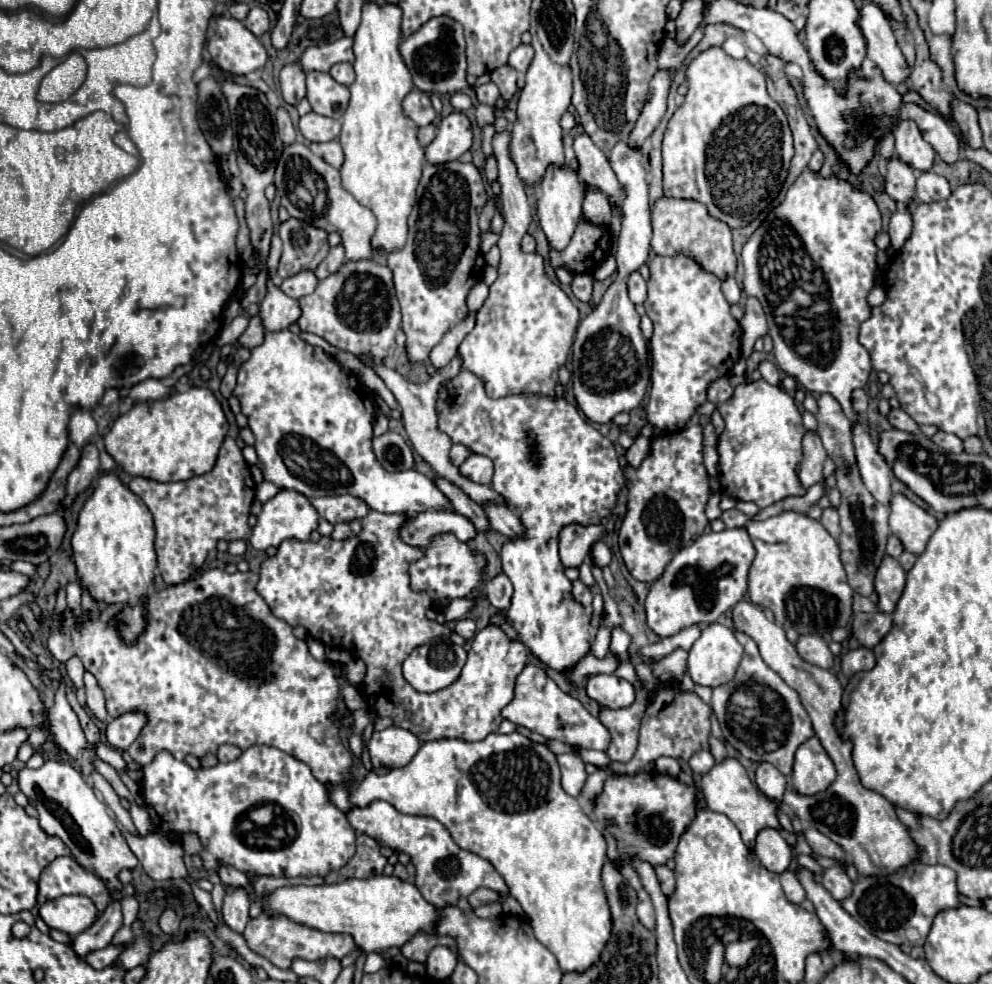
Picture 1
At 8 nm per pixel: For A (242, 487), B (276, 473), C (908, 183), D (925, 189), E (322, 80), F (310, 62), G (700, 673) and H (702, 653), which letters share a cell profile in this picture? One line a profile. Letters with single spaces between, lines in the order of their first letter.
A
B
C
D
E
F
G H

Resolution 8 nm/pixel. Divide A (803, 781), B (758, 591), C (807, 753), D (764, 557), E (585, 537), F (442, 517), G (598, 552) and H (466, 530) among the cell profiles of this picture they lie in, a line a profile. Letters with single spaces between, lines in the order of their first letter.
A C
B D
E
F H
G

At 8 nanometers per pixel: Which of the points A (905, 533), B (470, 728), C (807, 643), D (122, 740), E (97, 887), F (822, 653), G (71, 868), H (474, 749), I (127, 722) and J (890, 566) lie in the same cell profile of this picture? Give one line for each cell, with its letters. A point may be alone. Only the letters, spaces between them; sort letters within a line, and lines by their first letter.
A
B
C F
D I
E G
H
J

